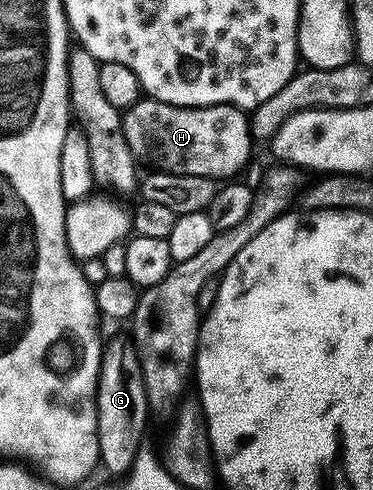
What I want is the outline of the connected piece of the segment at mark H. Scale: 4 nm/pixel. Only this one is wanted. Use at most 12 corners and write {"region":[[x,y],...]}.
{"region":[[144,96],[122,117],[137,163],[228,180],[254,149],[237,106]]}

